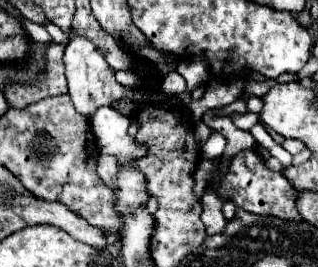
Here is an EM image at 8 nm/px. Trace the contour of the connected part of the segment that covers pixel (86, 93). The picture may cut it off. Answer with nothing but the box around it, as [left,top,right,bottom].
[64,36,126,120]

